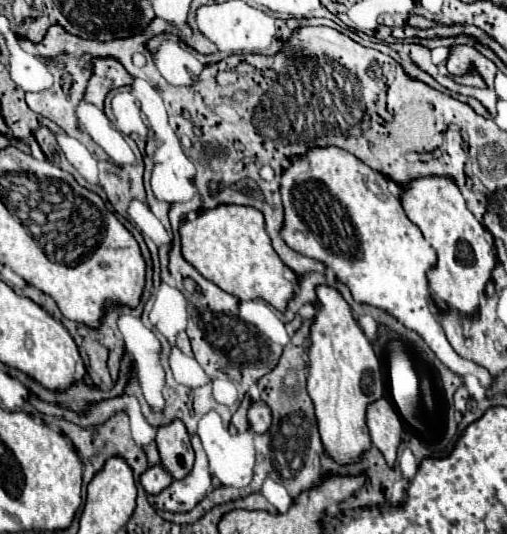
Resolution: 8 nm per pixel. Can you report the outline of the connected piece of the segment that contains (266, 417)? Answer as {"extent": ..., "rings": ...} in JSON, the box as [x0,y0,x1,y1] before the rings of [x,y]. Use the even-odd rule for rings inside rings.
{"extent":[249,404,271,434],"rings":[[[251,404],[249,408],[249,426],[253,432],[257,434],[265,434],[271,426],[271,412],[267,406],[259,406],[259,404]]]}

